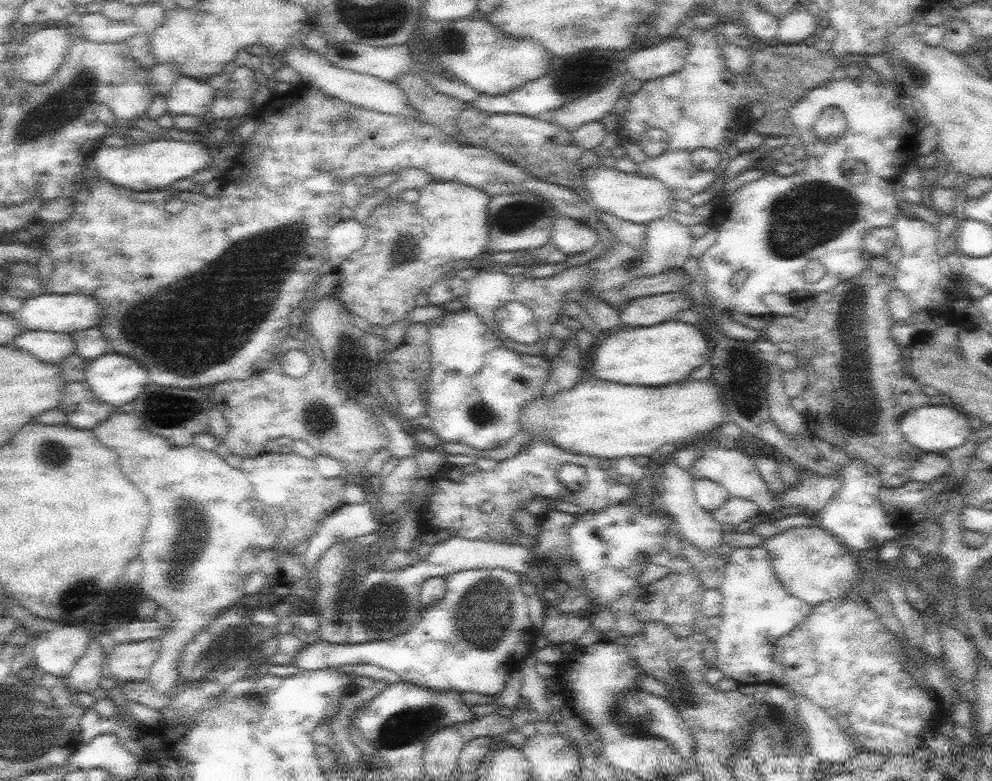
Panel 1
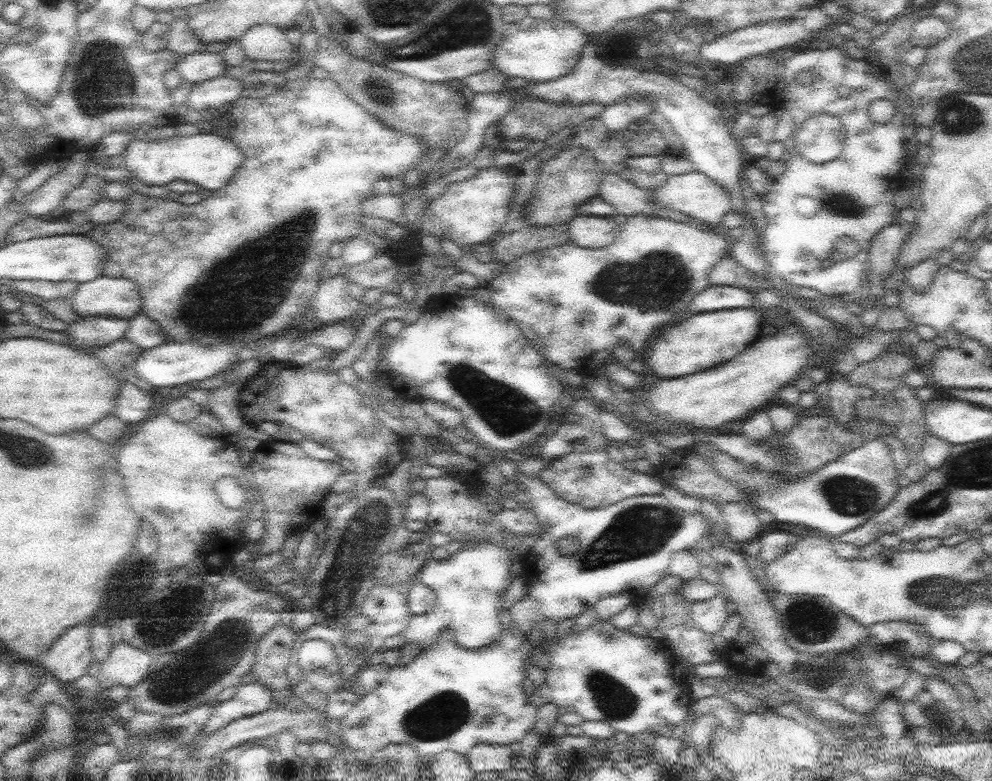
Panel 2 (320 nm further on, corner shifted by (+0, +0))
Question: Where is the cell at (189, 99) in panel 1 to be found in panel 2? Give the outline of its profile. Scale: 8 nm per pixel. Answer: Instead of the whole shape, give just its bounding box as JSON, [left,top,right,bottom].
[189,76,244,110]

